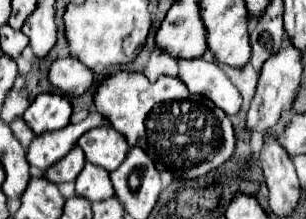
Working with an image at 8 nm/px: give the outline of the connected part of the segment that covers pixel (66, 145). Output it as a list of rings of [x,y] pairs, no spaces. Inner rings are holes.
[[[93,112],[87,118],[83,118],[81,122],[71,122],[61,130],[55,132],[45,132],[33,138],[33,142],[27,148],[27,162],[29,166],[35,166],[39,170],[47,170],[49,166],[53,166],[57,160],[61,160],[65,154],[69,154],[69,150],[73,148],[73,144],[91,128],[97,128],[101,124],[107,124],[105,118],[101,118],[101,114]]]

